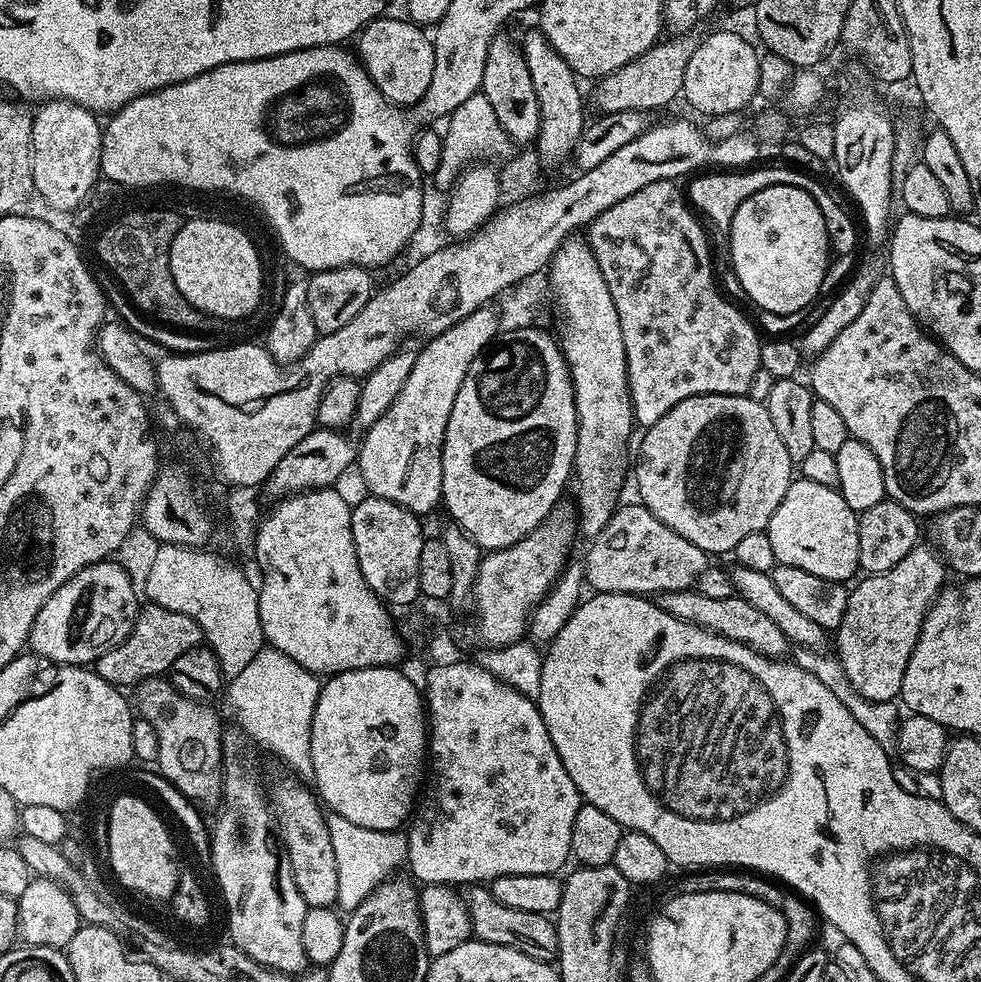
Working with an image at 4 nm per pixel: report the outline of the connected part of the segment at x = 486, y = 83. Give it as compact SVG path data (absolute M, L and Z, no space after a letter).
M497 36L488 43L486 54L486 70L482 70L482 95L494 106L494 114L502 130L512 139L513 145L531 145L540 133L540 111L534 94L534 82L530 82L530 70L526 70L526 62L517 45L504 37Z

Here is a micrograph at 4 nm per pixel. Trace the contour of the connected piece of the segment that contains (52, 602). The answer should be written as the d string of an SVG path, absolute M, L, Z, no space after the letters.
M109 558L98 562L97 564L91 564L86 566L82 570L78 570L78 574L74 574L74 578L70 578L62 586L58 586L58 590L54 590L54 594L50 594L50 598L46 598L46 606L42 606L42 610L38 610L38 618L34 618L34 626L30 626L30 634L28 635L27 647L31 649L33 653L42 658L50 658L54 662L59 664L79 664L81 666L95 665L96 659L102 654L112 651L124 641L132 633L132 628L136 625L136 613L138 611L138 603L136 604L136 592L138 596L138 588L132 585L132 576L123 568L120 564L115 564L115 559Z

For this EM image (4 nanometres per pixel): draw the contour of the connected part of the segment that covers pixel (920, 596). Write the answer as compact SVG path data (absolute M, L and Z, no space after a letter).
M920 542L914 550L910 550L910 554L906 554L906 558L902 558L902 562L898 562L898 566L885 572L865 575L865 580L848 592L845 613L834 631L834 652L844 671L847 687L853 688L870 702L895 701L899 697L902 678L906 674L906 662L910 662L910 654L914 654L926 614L945 587L944 572L946 565L940 553L927 543Z

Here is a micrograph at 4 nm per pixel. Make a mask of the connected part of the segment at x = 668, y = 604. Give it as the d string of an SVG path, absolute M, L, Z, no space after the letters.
M695 587L677 592L659 593L658 603L666 614L678 618L682 622L694 625L695 628L705 628L707 632L713 632L733 640L739 644L745 644L750 650L754 650L763 656L780 658L784 651L790 648L786 634L766 618L766 614L760 613L755 606L750 606L740 595L734 594L730 598L709 598L707 594L696 591Z

